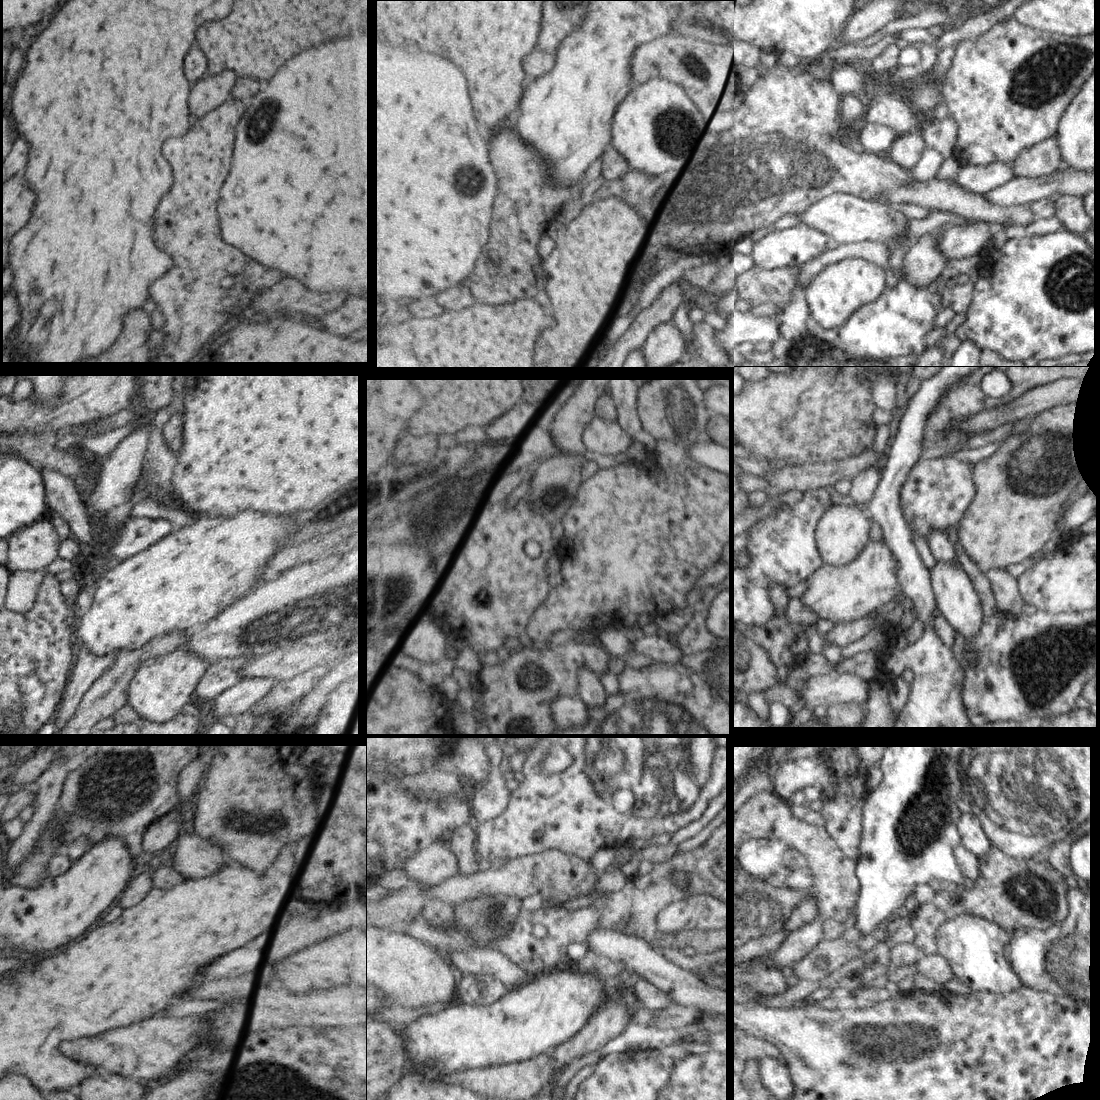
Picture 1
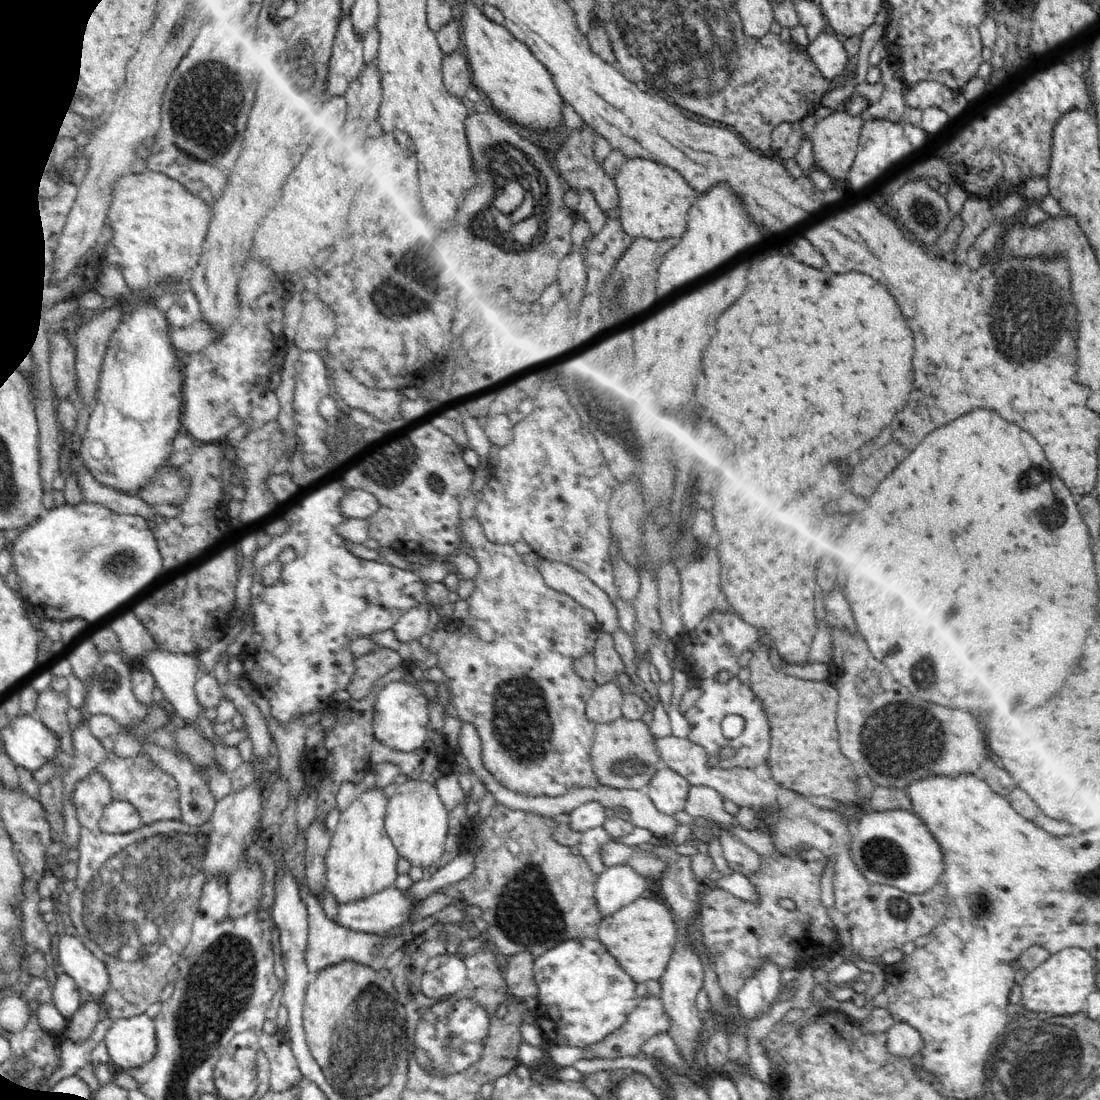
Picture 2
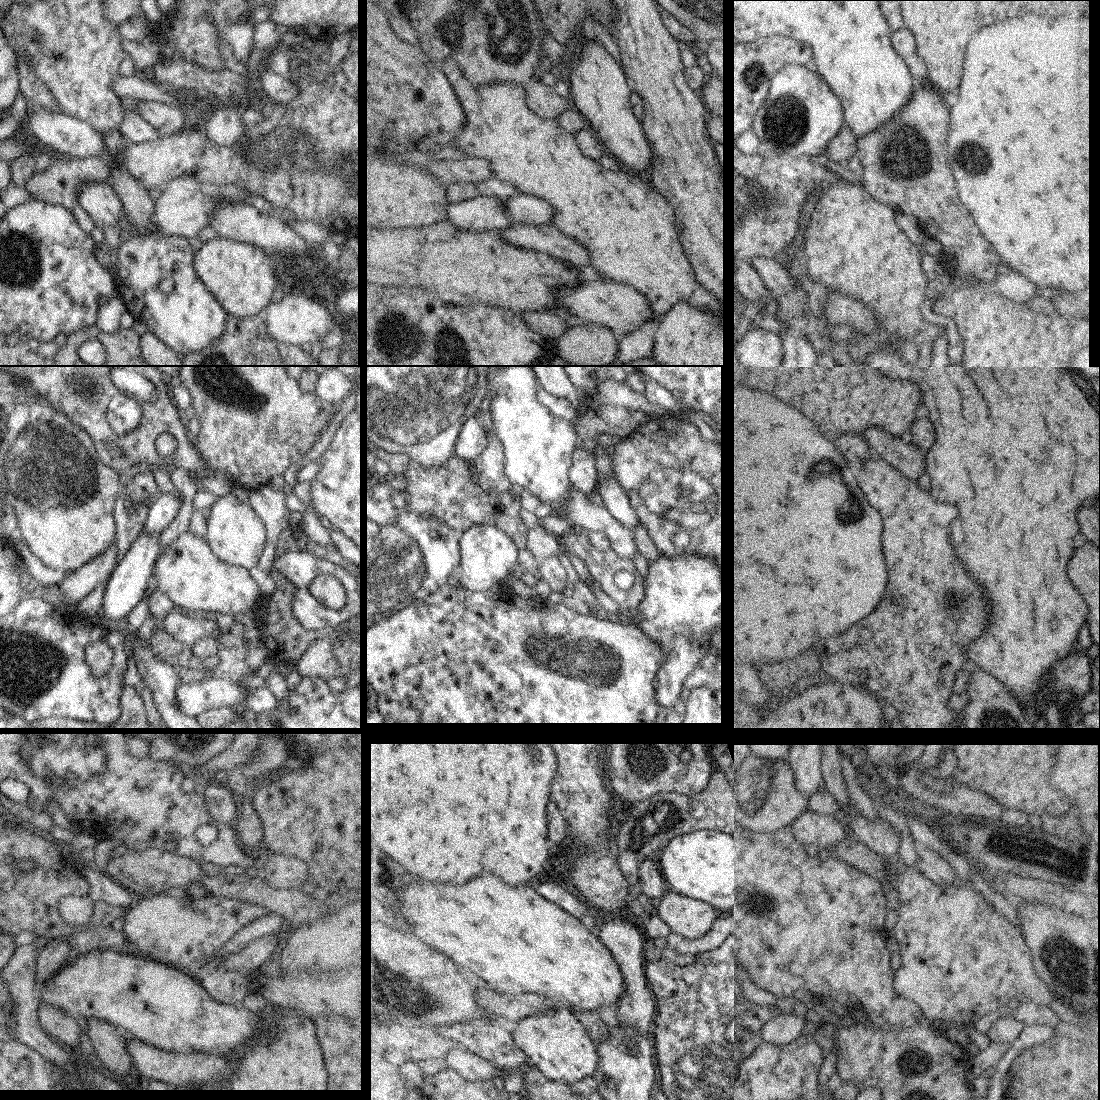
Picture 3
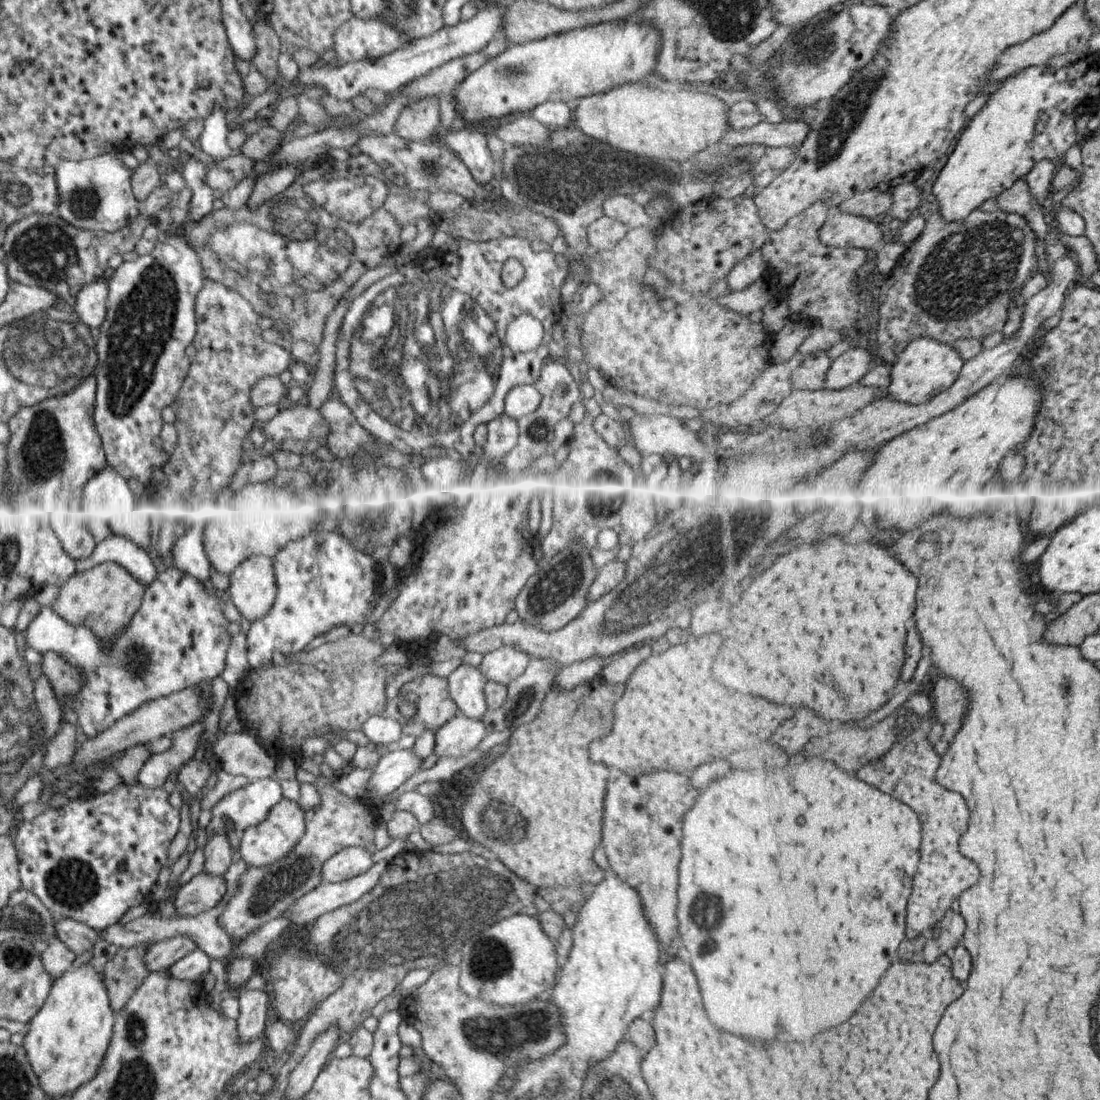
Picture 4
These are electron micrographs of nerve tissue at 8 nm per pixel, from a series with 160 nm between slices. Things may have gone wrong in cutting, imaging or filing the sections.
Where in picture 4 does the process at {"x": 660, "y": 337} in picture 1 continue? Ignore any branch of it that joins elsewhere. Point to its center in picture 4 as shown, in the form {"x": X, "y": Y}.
{"x": 455, "y": 737}

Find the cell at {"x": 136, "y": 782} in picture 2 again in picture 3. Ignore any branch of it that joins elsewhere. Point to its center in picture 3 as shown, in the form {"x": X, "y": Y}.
{"x": 488, "y": 465}

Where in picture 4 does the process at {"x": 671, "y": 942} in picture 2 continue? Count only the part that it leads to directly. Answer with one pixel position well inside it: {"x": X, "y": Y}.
{"x": 268, "y": 840}

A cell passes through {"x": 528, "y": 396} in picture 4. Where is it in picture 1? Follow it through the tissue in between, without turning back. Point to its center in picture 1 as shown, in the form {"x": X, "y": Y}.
{"x": 571, "y": 714}

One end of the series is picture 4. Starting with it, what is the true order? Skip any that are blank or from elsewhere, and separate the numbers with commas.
4, 1, 3, 2

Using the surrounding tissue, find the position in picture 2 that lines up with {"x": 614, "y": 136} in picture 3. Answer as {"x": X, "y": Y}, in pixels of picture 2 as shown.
{"x": 461, "y": 8}

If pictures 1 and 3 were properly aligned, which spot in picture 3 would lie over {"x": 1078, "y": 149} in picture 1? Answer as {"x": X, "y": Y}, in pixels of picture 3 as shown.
{"x": 12, "y": 119}

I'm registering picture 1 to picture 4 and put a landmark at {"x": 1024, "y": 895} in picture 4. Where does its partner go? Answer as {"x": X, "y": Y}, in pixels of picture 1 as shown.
{"x": 120, "y": 130}

